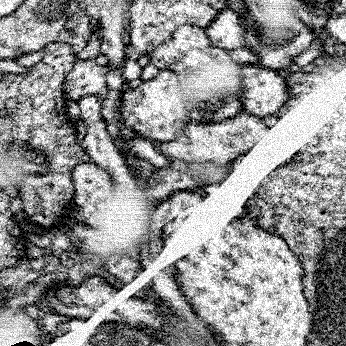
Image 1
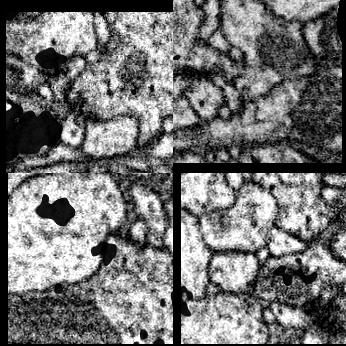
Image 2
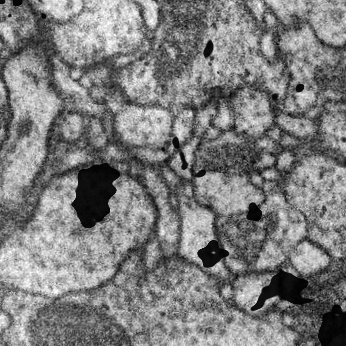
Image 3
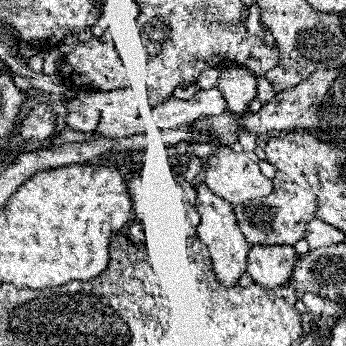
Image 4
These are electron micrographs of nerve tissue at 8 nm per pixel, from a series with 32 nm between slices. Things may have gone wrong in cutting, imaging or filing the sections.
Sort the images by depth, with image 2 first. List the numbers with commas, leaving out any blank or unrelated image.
2, 4, 1, 3

